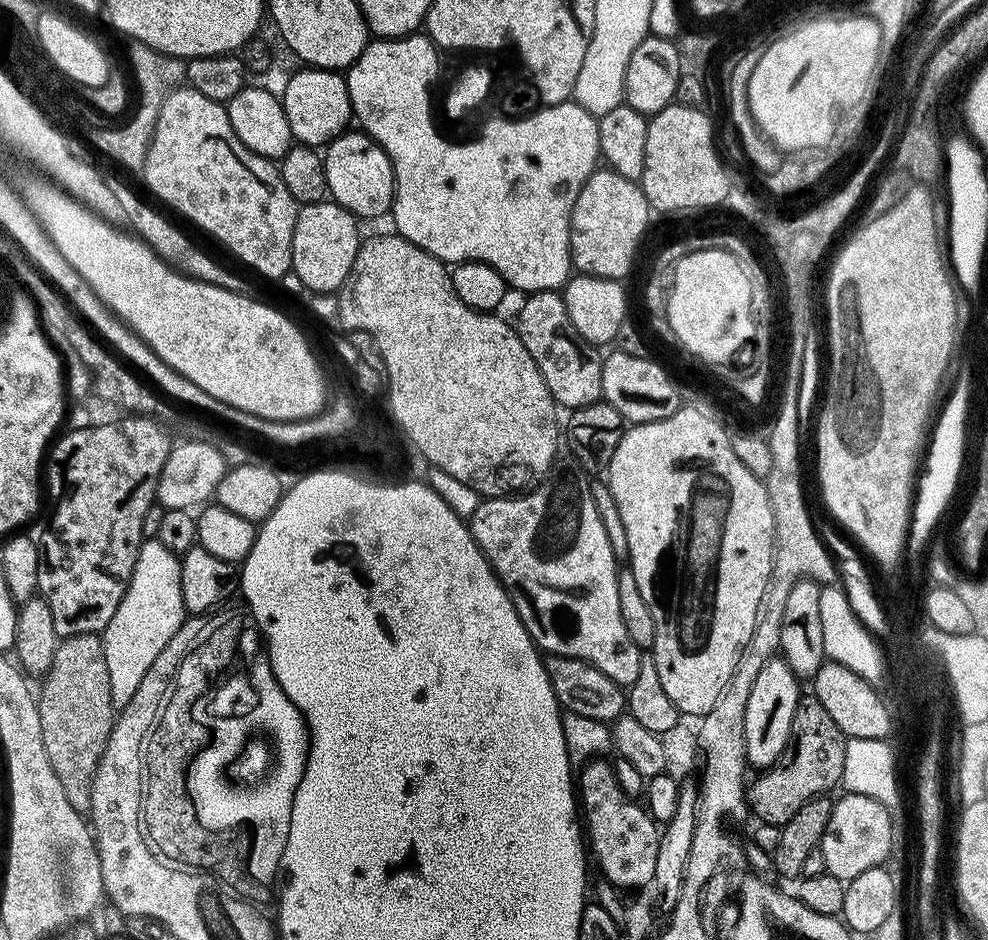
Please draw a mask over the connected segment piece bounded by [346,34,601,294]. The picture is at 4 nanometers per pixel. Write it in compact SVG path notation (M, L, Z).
M424 34L376 38L364 47L360 57L346 72L353 117L358 124L360 120L359 127L372 137L375 144L382 146L382 150L392 163L396 179L396 199L392 201L390 216L391 219L396 219L395 231L407 238L414 246L426 250L431 256L437 256L439 260L444 261L445 265L455 266L466 260L480 260L483 264L494 266L494 270L498 270L498 274L502 274L504 281L513 289L521 288L521 293L551 292L563 289L574 268L572 247L570 246L570 222L574 202L584 183L592 177L593 172L597 171L598 161L601 159L597 117L586 111L581 104L565 102L552 108L552 112L544 112L544 116L536 116L536 120L527 120L526 117L523 117L520 122L492 124L492 128L488 128L488 144L472 144L472 148L448 148L448 144L444 144L444 140L436 140L436 132L432 132L432 124L428 124L429 104L425 99L425 83L429 77L437 77L442 68L435 51L437 52L435 45Z

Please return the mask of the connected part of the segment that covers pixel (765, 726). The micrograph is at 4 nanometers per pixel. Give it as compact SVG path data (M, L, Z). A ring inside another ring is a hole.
M780 654L768 659L766 666L758 670L754 686L750 686L750 698L746 702L744 719L744 758L756 770L763 770L780 757L788 739L791 738L791 726L794 722L794 710L802 695L801 681Z

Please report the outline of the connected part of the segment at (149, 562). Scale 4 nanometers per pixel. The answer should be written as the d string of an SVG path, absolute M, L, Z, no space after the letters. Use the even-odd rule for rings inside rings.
M145 539L140 545L138 562L130 578L130 586L114 614L110 626L102 634L106 670L110 670L110 698L117 709L128 705L134 690L146 678L150 666L171 640L177 639L186 613L182 602L180 557L170 554L156 539Z

